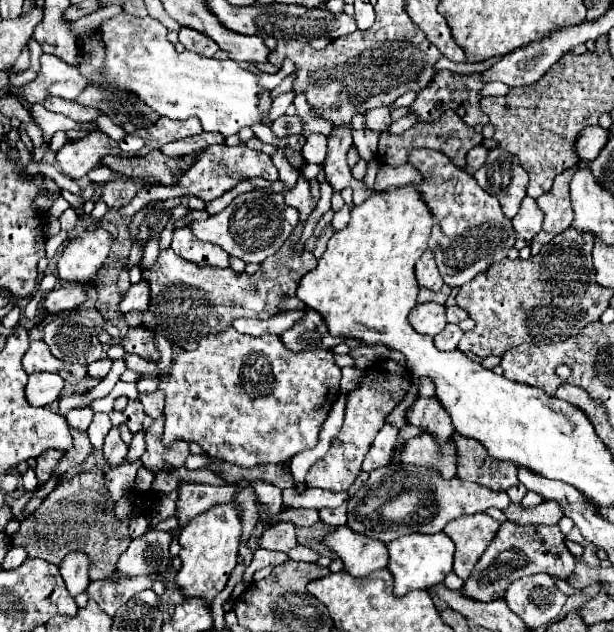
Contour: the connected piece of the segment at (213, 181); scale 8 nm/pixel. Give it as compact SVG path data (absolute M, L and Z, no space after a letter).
M224 143L222 145L214 145L214 147L208 147L208 151L202 155L202 161L196 161L196 165L190 169L190 185L172 185L172 187L158 185L154 189L142 187L132 197L130 205L124 205L118 211L124 217L132 217L136 211L146 207L146 203L150 203L150 201L170 199L170 197L180 197L180 195L194 195L194 197L198 197L202 201L212 201L212 199L220 197L224 191L228 191L232 185L236 185L240 181L240 177L264 177L264 179L269 181L277 181L278 169L274 167L270 155L264 155L260 151L252 151L244 143L236 145L236 147L228 147Z

